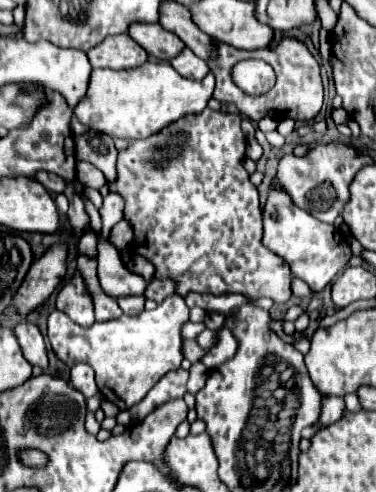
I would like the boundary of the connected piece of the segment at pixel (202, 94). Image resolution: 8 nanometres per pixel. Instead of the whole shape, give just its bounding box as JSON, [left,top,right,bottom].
[74,62,214,140]

